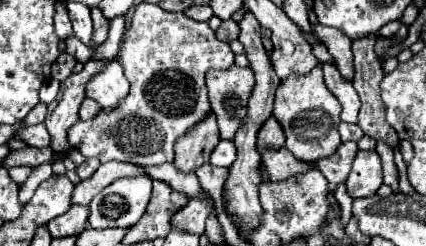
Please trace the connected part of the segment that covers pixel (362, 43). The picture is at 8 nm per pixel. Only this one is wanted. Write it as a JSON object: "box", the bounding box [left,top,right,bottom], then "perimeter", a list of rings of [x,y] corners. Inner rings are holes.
{"box":[353,34,399,146],"perimeter":[[[369,34],[369,36],[361,36],[361,38],[355,38],[353,40],[353,56],[355,56],[355,80],[353,86],[355,90],[359,92],[359,98],[361,98],[361,112],[359,112],[359,126],[361,130],[375,138],[375,140],[385,140],[389,142],[389,146],[397,146],[399,144],[399,138],[397,138],[397,132],[393,130],[393,126],[387,122],[385,118],[385,104],[381,100],[381,90],[379,90],[379,84],[383,80],[383,68],[381,68],[381,62],[377,60],[377,54],[375,54],[375,40],[377,36],[375,34]]]}

